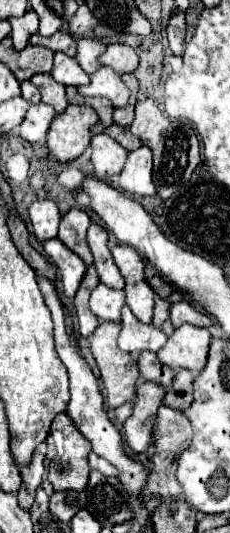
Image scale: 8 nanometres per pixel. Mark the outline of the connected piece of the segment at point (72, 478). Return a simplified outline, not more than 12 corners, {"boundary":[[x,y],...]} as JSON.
{"boundary":[[61,413],[47,435],[53,491],[83,491],[91,443]]}

